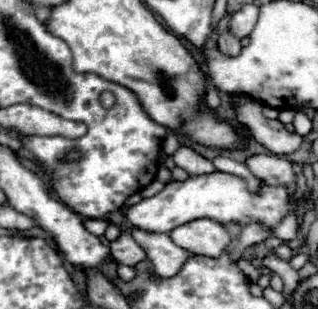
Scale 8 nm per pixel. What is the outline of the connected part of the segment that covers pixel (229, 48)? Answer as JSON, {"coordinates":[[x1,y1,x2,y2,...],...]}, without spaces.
{"coordinates":[[224,16,222,20,220,20,220,38,218,38,218,48,220,48,220,52,222,54,226,54,226,56,238,56,238,52,240,52,240,40,236,38,236,36,232,36,230,32,228,32,228,16]]}

